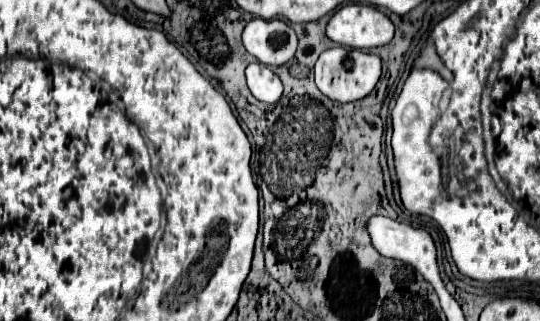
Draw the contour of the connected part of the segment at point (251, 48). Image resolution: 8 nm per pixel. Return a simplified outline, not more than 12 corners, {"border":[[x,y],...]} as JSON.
{"border":[[252,19],[242,43],[262,65],[288,63],[298,37],[284,21]]}

